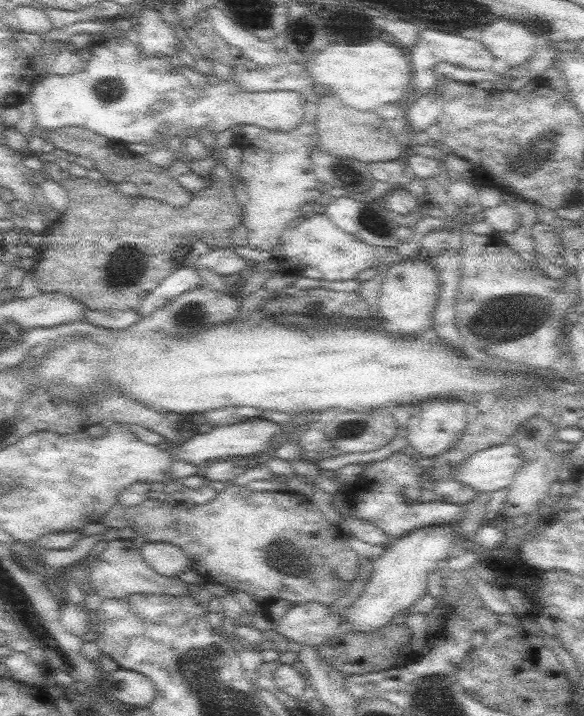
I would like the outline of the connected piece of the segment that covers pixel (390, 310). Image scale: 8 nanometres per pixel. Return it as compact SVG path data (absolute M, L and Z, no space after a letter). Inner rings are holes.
M425 255L403 259L400 263L390 266L376 299L380 302L384 320L390 322L386 324L386 330L390 332L396 330L398 336L418 336L420 338L428 328L432 328L440 289L439 274L434 261Z

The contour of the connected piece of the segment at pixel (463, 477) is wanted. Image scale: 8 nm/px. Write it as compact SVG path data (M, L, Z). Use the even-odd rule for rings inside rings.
M502 444L480 450L454 470L454 479L484 495L511 485L524 466L524 455L517 444Z

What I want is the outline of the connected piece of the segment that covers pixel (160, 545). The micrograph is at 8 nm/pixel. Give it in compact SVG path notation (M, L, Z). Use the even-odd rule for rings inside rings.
M147 542L142 548L147 565L166 578L181 577L190 570L191 560L178 545L167 542Z

